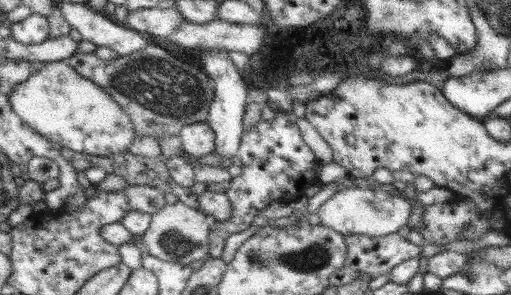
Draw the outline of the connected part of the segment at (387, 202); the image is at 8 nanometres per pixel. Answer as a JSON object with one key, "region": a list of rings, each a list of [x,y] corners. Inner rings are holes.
{"region":[[[342,187],[335,192],[329,201],[321,204],[317,217],[321,224],[330,227],[343,235],[363,234],[369,237],[379,237],[397,232],[403,225],[407,225],[412,204],[419,203],[425,207],[447,206],[449,202],[456,202],[456,195],[447,189],[433,187],[425,192],[409,192],[409,197],[389,194],[376,188],[360,189]]]}

